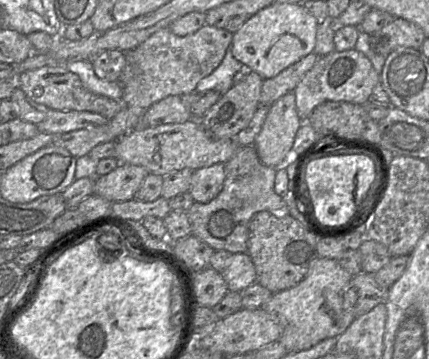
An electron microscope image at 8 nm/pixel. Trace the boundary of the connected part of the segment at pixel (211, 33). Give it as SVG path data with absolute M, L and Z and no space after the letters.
M205 24L194 34L180 37L169 29L162 29L150 36L135 48L140 73L122 87L122 103L125 107L148 109L151 105L169 97L193 94L198 83L209 76L223 61L227 49L231 46L233 33Z

